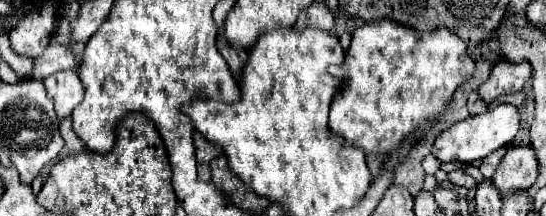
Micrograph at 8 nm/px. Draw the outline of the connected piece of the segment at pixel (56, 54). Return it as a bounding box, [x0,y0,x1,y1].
[31,43,77,81]

